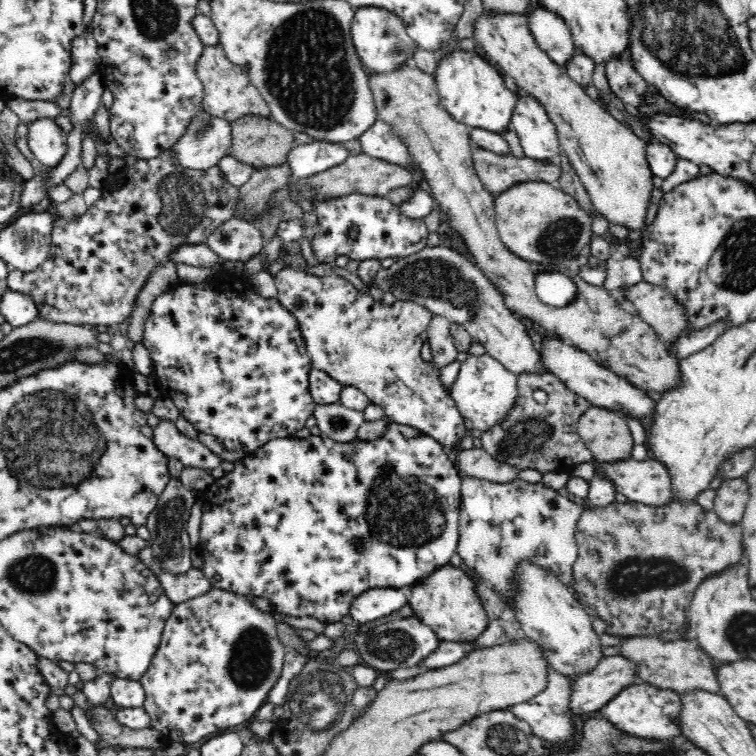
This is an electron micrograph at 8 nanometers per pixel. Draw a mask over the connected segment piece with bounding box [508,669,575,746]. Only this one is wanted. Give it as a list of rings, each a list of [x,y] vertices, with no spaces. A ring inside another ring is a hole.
[[[550,669],[548,684],[544,692],[540,692],[533,699],[526,699],[525,703],[512,705],[508,709],[519,720],[526,722],[532,728],[534,734],[538,738],[542,738],[547,745],[554,746],[556,742],[560,745],[561,742],[565,743],[569,738],[572,738],[575,732],[575,728],[572,726],[574,713],[571,712],[569,707],[570,696],[572,696],[571,678]]]

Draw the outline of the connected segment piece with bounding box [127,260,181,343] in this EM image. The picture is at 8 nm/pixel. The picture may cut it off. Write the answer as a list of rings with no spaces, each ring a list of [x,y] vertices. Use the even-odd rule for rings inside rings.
[[[168,260],[168,262],[154,268],[154,272],[148,276],[146,284],[143,284],[142,290],[140,290],[136,302],[134,302],[135,306],[130,318],[130,325],[127,328],[127,336],[130,340],[135,343],[142,341],[144,325],[148,316],[150,316],[154,299],[180,284],[174,261]]]

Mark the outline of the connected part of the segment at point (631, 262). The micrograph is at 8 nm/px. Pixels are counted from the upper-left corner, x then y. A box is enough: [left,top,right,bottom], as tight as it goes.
[602,257,643,293]

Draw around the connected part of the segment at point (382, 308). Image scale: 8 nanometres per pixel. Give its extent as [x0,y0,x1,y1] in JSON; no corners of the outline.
[273,266,467,451]

